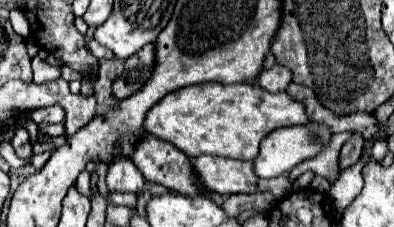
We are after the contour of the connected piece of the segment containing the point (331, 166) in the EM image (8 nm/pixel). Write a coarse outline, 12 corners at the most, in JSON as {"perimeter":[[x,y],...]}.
{"perimeter":[[351,132],[331,136],[319,156],[297,164],[289,172],[293,184],[313,172],[331,184],[339,178],[339,150]]}

